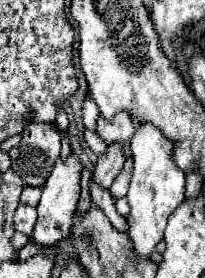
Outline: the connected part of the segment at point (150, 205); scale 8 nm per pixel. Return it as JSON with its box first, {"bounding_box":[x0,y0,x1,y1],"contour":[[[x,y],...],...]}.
{"bounding_box":[126,124,184,260],"contour":[[[136,124],[136,134],[132,138],[132,160],[134,172],[130,178],[126,200],[130,204],[130,212],[126,216],[126,236],[132,242],[134,258],[148,260],[156,250],[156,244],[162,240],[168,216],[182,204],[184,200],[184,172],[176,168],[170,160],[172,142],[162,136],[162,132],[152,124]]]}

